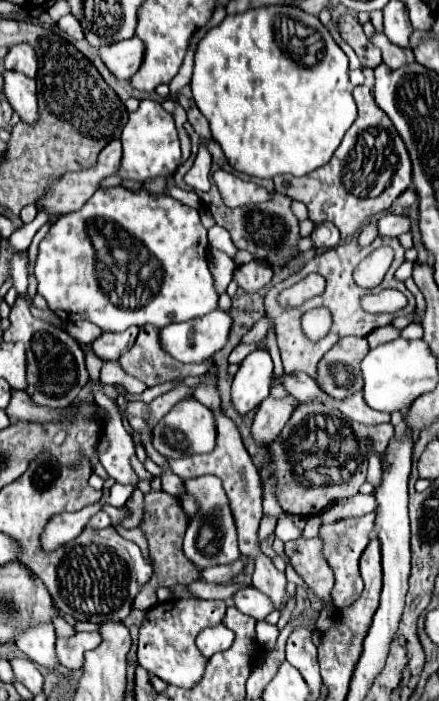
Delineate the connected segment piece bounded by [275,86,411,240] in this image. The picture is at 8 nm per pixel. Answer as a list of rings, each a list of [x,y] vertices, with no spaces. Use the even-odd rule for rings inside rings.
[[[357,86],[353,90],[353,98],[357,102],[359,116],[347,130],[333,158],[325,166],[299,178],[289,174],[275,176],[277,192],[303,202],[309,208],[309,218],[315,224],[333,222],[343,240],[355,236],[371,216],[385,212],[397,200],[397,196],[411,186],[409,152],[393,122],[375,104],[367,86]]]

